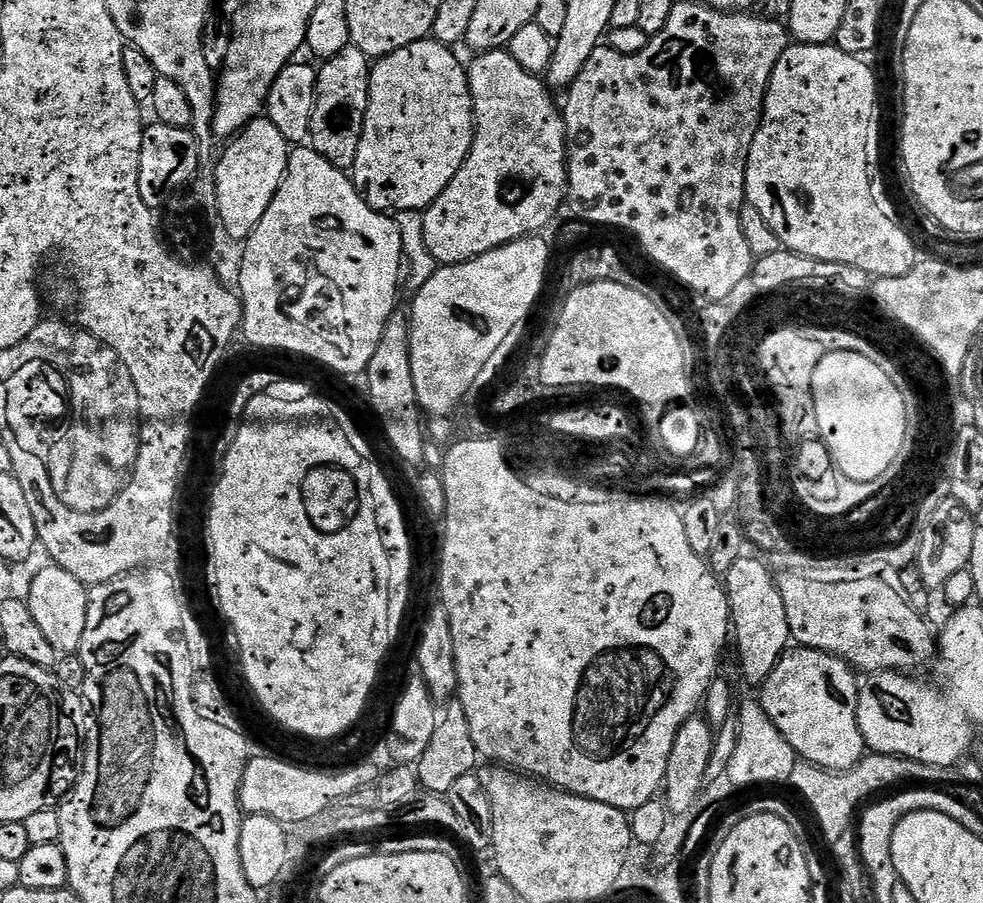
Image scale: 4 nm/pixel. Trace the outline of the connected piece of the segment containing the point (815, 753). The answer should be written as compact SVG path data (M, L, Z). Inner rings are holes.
M793 647L780 657L774 669L759 689L758 703L764 713L778 726L778 730L790 742L801 761L817 764L830 772L845 772L852 768L866 755L866 745L856 717L856 698L858 695L857 673L840 659L828 652L819 652L817 648Z

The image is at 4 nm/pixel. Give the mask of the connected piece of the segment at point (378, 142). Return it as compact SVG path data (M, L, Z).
M435 38L419 40L410 46L402 46L402 50L394 50L394 54L379 57L372 64L372 77L370 78L370 94L368 95L368 109L366 110L366 122L364 123L364 133L358 146L356 160L350 169L351 179L357 188L360 189L365 200L371 208L385 214L399 214L404 211L426 210L450 186L454 174L466 162L466 158L472 149L472 139L476 136L476 111L472 108L472 91L468 85L468 73L465 65L460 65L460 60L455 56L453 49L447 44L439 44Z

